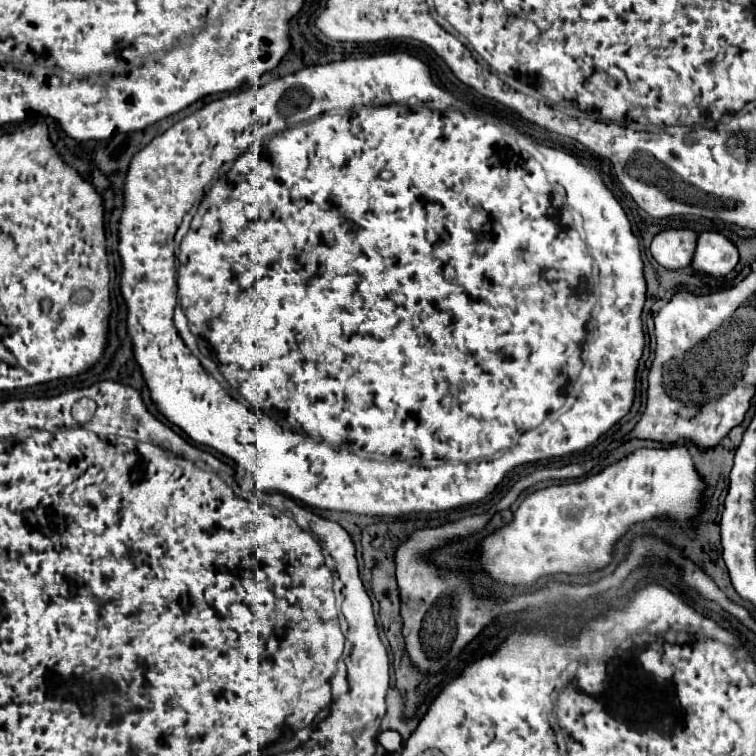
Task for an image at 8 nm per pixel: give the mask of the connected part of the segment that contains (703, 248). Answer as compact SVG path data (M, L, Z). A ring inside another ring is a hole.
M707 231L699 235L693 267L713 277L727 275L739 263L739 249L721 233Z

